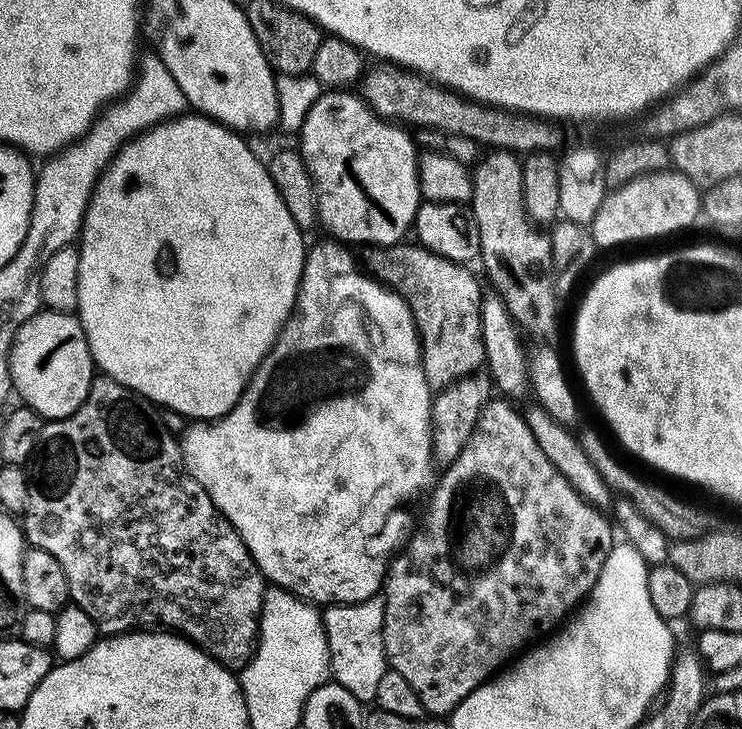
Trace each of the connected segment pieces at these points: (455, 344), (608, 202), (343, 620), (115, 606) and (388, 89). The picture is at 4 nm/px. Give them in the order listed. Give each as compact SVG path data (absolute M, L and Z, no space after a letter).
M418 242L408 243L361 247L358 260L367 275L398 293L412 311L428 387L433 390L448 388L471 372L481 371L484 364L480 317L482 291L469 265L442 258Z
M669 170L646 174L642 178L634 178L634 182L630 182L626 186L611 189L598 206L598 214L594 214L590 227L597 249L604 250L604 248L626 246L631 236L644 236L648 242L652 242L655 241L656 236L668 236L671 232L680 232L684 226L694 223L696 216L698 220L701 212L701 189L681 172Z
M377 594L363 600L357 604L330 604L323 609L324 629L326 630L326 642L330 650L330 676L333 681L342 686L346 686L346 690L350 690L350 694L354 694L354 698L358 698L362 702L375 701L378 694L378 681L381 680L382 674L389 671L388 659L384 653L384 639L382 638L382 626L384 625L384 598L383 595Z
M107 374L95 377L78 410L61 420L49 420L44 425L42 434L32 451L32 461L27 465L28 481L30 482L30 505L65 504L68 508L84 508L88 517L85 520L44 520L40 524L40 536L31 537L31 547L46 550L46 554L54 554L66 573L68 594L71 603L76 604L86 614L90 614L90 622L94 622L97 633L104 636L120 636L123 632L137 630L167 630L177 633L198 645L206 654L213 656L223 668L239 670L248 665L256 642L260 635L260 611L264 605L266 581L258 570L246 542L240 537L240 531L231 524L214 506L210 494L198 486L198 482L184 468L180 459L180 441L162 422L159 411L151 400L138 395L122 382L112 379Z
M384 62L376 67L380 68L369 67L365 71L358 84L358 92L372 113L381 120L391 120L401 126L416 124L417 129L433 128L446 134L470 138L485 149L501 152L547 152L556 150L560 144L560 132L556 129L559 127L553 121L480 104L427 80L417 72L409 72L408 69L398 68L394 64Z

